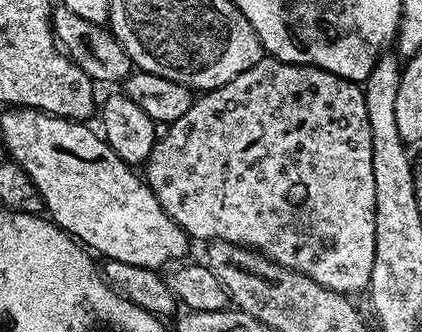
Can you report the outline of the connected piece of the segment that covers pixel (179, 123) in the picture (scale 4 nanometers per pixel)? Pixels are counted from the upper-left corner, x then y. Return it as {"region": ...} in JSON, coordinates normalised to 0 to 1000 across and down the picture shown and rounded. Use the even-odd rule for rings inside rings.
{"region":[[[626,166],[590,211],[562,223],[533,259],[505,265],[462,295],[438,331],[410,364],[393,377],[396,398],[370,419],[363,452],[353,464],[344,497],[344,539],[363,572],[372,608],[434,684],[436,699],[455,726],[507,729],[531,723],[545,735],[562,735],[569,747],[590,747],[600,759],[616,759],[623,771],[675,801],[697,819],[723,825],[742,837],[761,861],[791,880],[834,886],[877,870],[884,825],[884,777],[889,774],[889,563],[884,560],[884,428],[874,392],[874,331],[865,331],[865,283],[844,244],[820,241],[780,211],[761,211],[739,193],[687,193],[673,181],[656,181],[647,169]],[[604,651],[604,675],[592,663]]]}

